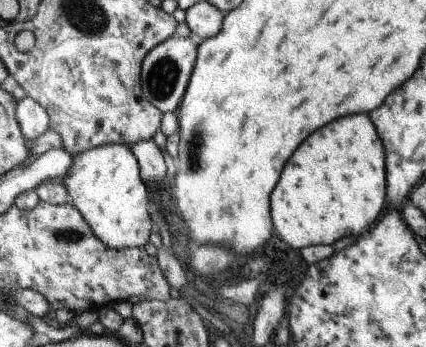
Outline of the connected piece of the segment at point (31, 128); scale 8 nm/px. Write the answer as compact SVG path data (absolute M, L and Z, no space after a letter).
M25 97L19 100L18 120L20 128L24 130L29 140L37 140L41 134L45 134L50 129L50 118L47 110L31 97Z

